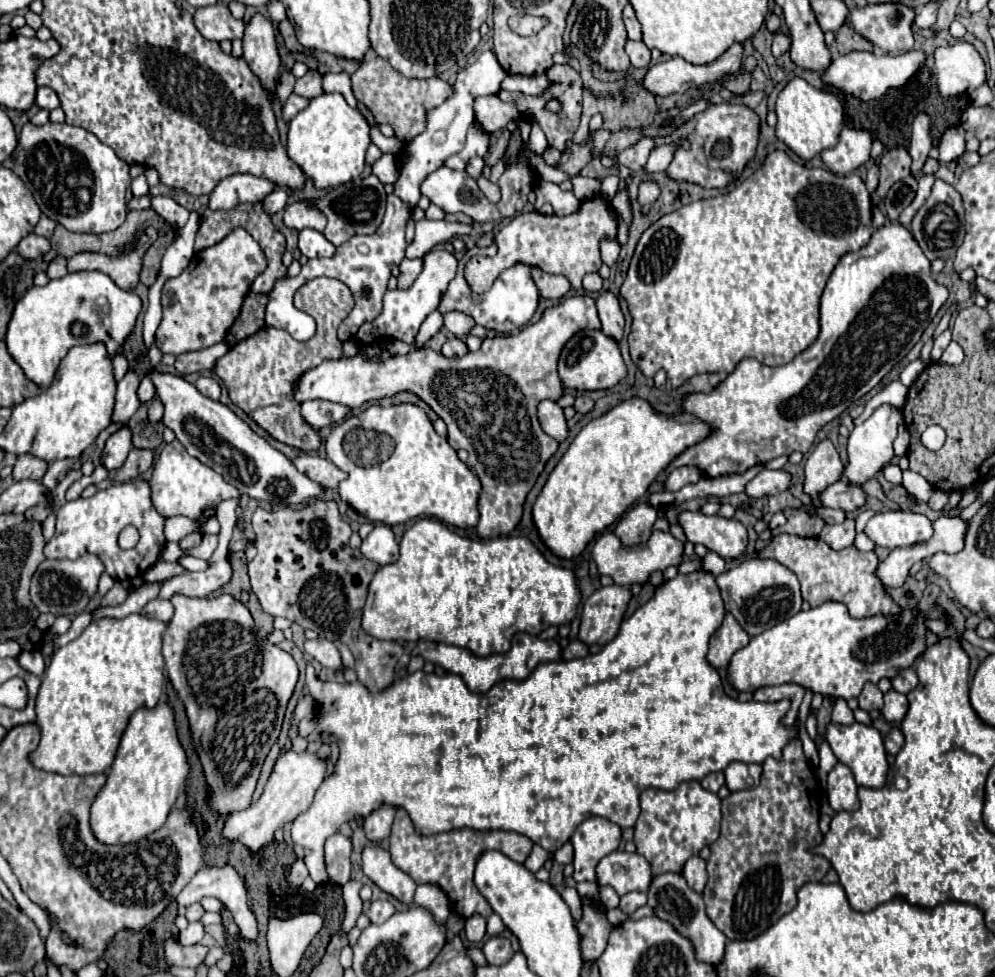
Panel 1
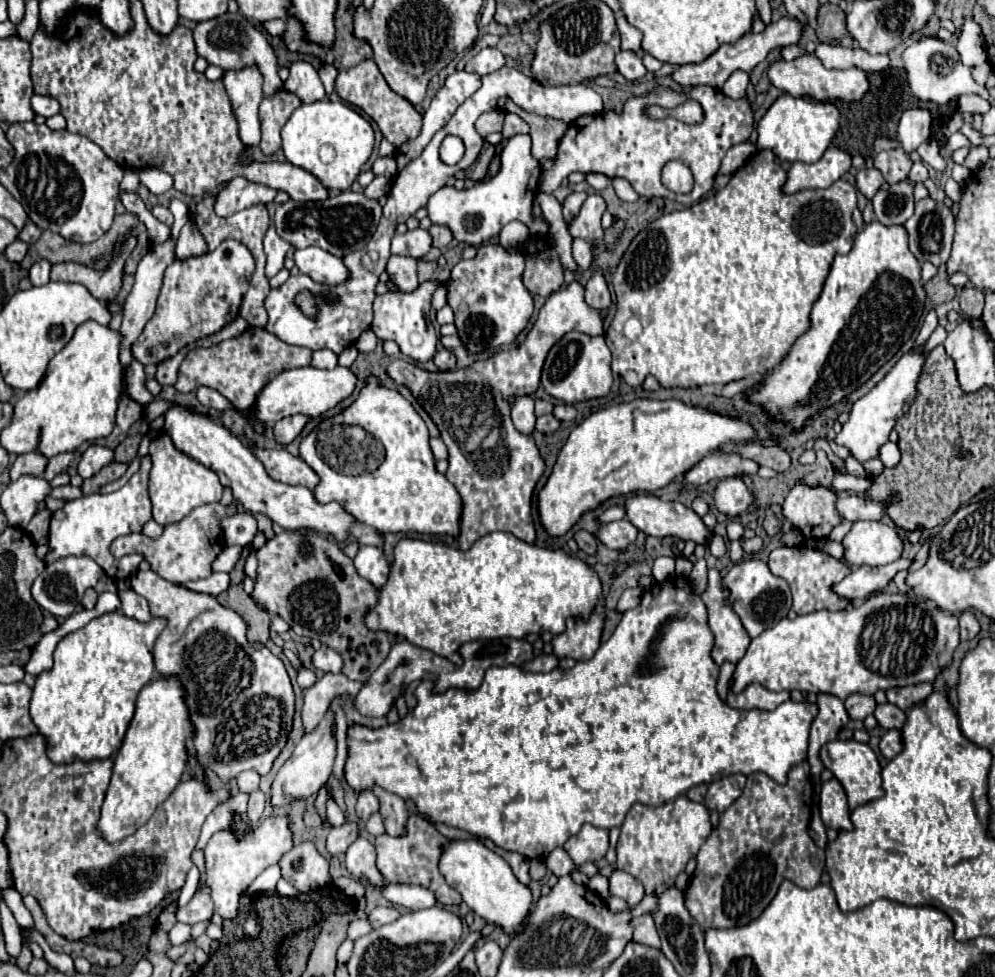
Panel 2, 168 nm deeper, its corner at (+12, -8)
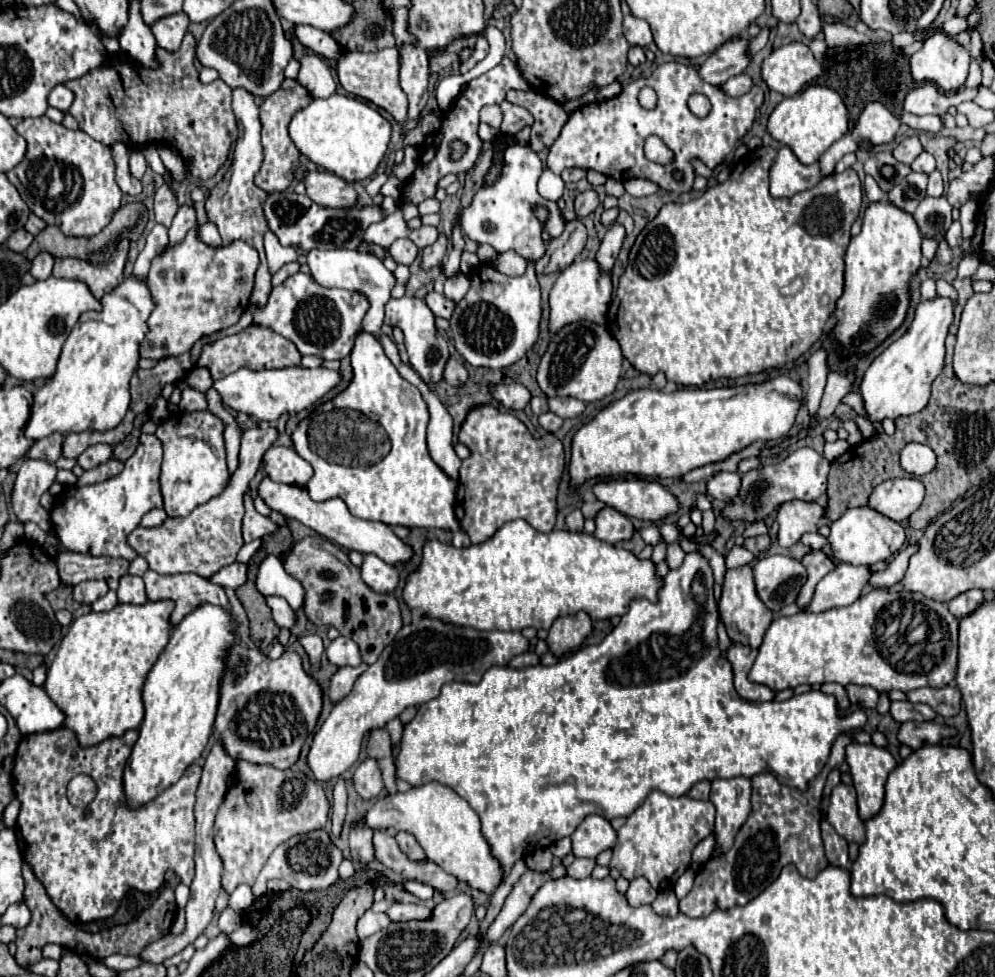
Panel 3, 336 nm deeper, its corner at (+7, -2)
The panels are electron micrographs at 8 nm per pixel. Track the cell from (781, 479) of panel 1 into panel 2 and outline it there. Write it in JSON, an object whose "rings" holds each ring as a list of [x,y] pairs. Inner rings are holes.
{"rings":[[[740,478],[722,480],[714,492],[716,508],[728,516],[738,516],[746,512],[754,500],[756,498],[752,490],[748,490]]]}

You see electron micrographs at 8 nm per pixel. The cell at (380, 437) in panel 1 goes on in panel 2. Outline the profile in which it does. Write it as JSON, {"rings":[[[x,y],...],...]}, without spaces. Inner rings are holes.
{"rings":[[[374,378],[350,408],[324,420],[314,432],[302,438],[300,456],[320,476],[320,484],[314,488],[318,502],[338,502],[358,522],[368,524],[378,532],[460,534],[460,494],[444,474],[436,472],[436,460],[428,446],[428,428],[424,420],[400,392],[380,388]]]}

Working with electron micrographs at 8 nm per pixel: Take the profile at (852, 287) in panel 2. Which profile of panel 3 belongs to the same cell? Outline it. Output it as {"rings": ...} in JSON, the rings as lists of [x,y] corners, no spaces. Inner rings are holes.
{"rings":[[[889,200],[871,202],[863,212],[863,228],[861,232],[851,238],[851,244],[845,254],[845,292],[837,300],[837,326],[833,328],[835,338],[841,344],[843,356],[851,354],[865,354],[875,350],[893,330],[897,330],[907,314],[909,308],[909,280],[921,266],[921,232],[917,228],[915,218],[893,206]]]}

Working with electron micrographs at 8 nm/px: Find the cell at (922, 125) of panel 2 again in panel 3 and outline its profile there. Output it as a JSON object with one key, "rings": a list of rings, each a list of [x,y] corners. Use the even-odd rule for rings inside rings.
{"rings":[[[925,82],[919,88],[913,88],[905,98],[905,112],[911,114],[941,114],[949,107],[957,106],[962,102],[971,101],[977,95],[978,86],[965,88],[954,95],[943,94],[931,82]]]}

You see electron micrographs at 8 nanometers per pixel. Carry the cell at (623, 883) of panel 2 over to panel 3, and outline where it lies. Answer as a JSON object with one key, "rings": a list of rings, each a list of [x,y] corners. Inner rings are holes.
{"rings":[[[635,878],[629,884],[629,890],[625,896],[627,896],[627,902],[637,908],[643,904],[651,904],[657,898],[657,890],[653,890],[645,878]]]}

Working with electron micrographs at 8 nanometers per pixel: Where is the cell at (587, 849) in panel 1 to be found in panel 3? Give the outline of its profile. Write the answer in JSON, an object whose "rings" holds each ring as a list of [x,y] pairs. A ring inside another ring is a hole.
{"rings":[[[587,816],[577,830],[571,834],[573,854],[585,858],[597,858],[599,852],[613,848],[617,842],[617,832],[603,816]]]}

